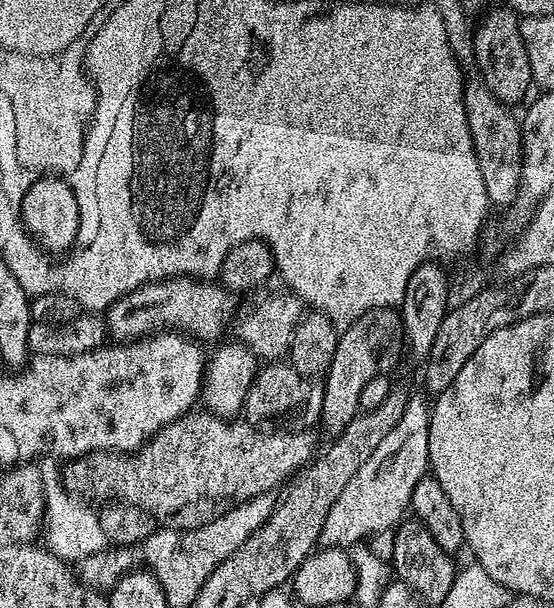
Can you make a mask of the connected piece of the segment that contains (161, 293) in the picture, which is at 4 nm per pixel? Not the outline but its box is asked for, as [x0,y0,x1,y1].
[103,278,238,342]

